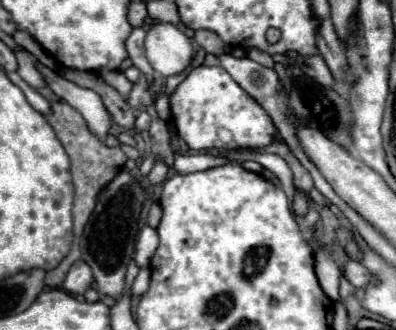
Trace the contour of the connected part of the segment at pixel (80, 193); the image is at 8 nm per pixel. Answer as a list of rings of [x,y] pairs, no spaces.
[[[54,102],[52,104],[52,114],[48,116],[48,124],[54,128],[58,140],[62,142],[68,158],[70,158],[70,174],[72,174],[72,182],[74,182],[74,208],[72,208],[72,218],[74,218],[74,246],[68,252],[68,256],[46,274],[46,286],[50,288],[60,288],[66,272],[70,270],[70,266],[80,258],[80,238],[82,238],[82,230],[94,210],[94,202],[98,192],[114,180],[114,176],[122,170],[122,164],[128,160],[126,154],[120,148],[108,148],[100,138],[96,138],[90,128],[86,126],[86,120],[80,116],[80,112],[76,112],[72,106],[64,104],[64,102]]]

